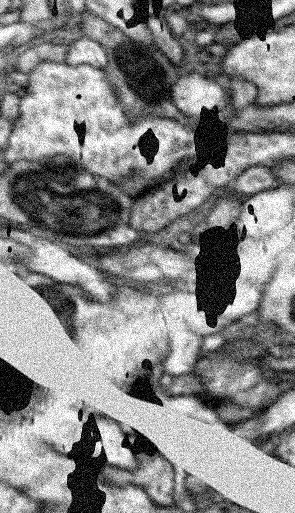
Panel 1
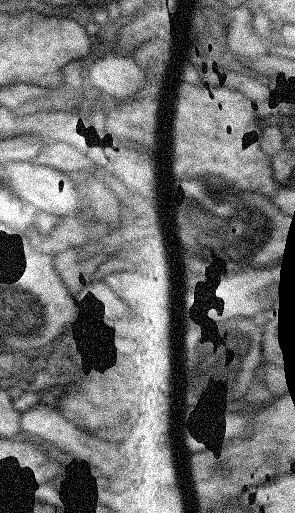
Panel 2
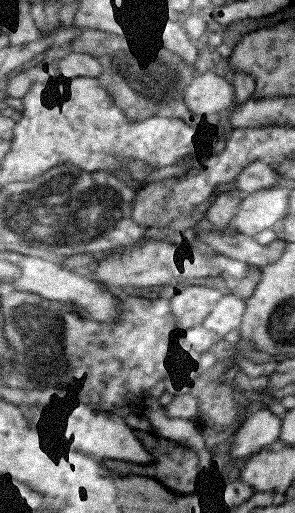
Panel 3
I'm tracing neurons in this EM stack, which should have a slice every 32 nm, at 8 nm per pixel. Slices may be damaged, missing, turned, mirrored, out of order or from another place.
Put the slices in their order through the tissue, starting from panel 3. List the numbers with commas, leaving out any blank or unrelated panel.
3, 1, 2

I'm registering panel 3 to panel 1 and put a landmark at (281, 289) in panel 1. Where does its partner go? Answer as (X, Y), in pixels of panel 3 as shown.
(262, 301)

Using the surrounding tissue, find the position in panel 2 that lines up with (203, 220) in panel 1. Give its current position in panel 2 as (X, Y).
(122, 201)

